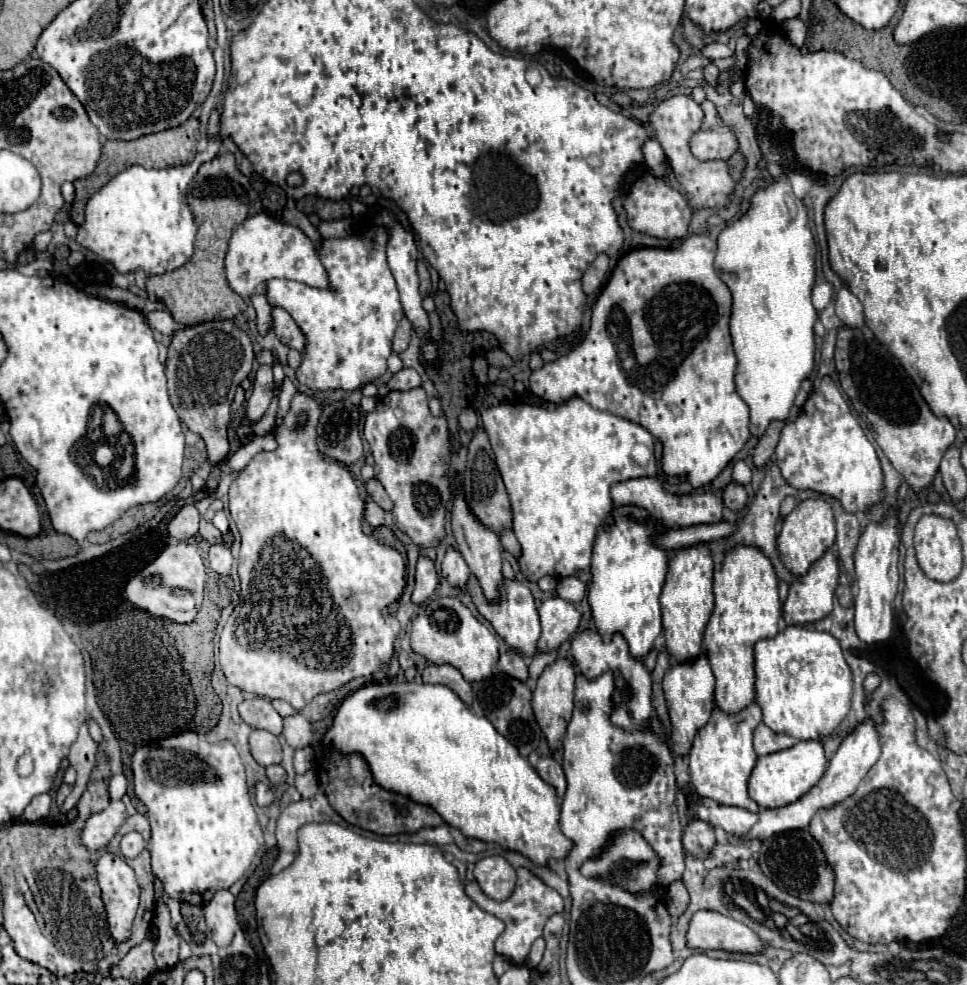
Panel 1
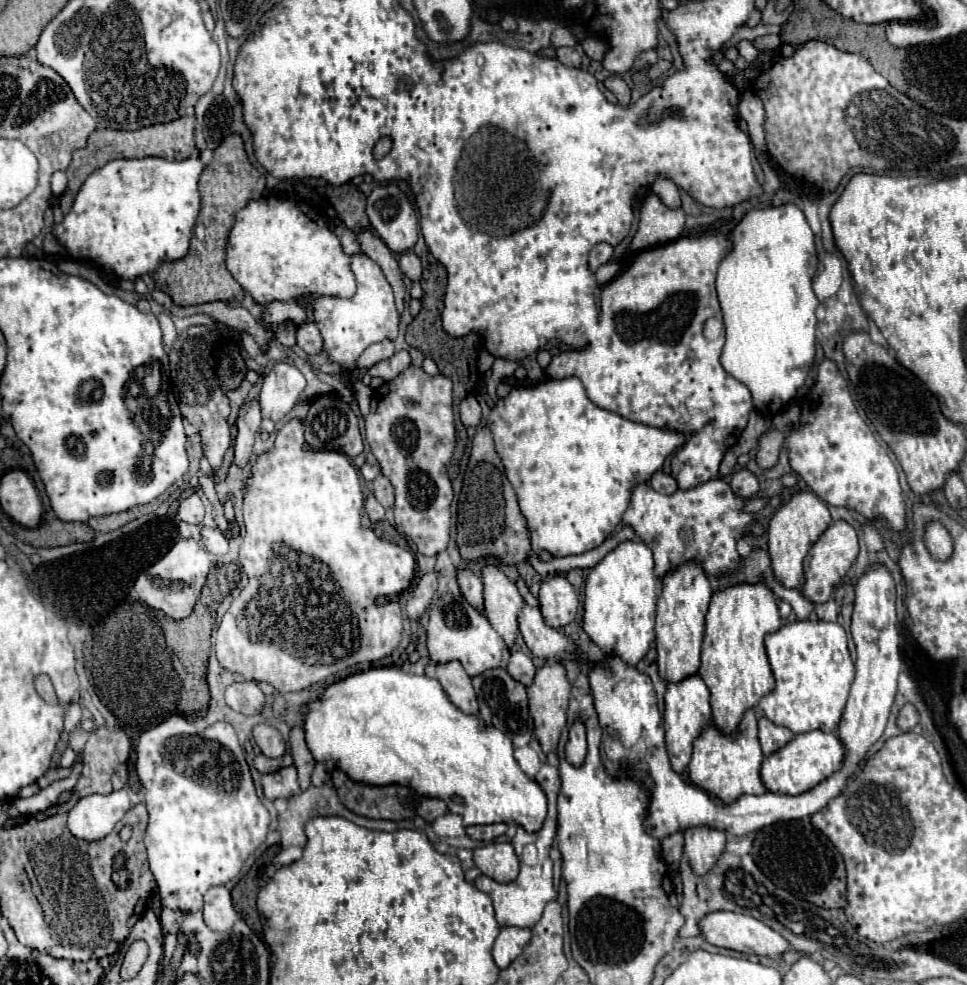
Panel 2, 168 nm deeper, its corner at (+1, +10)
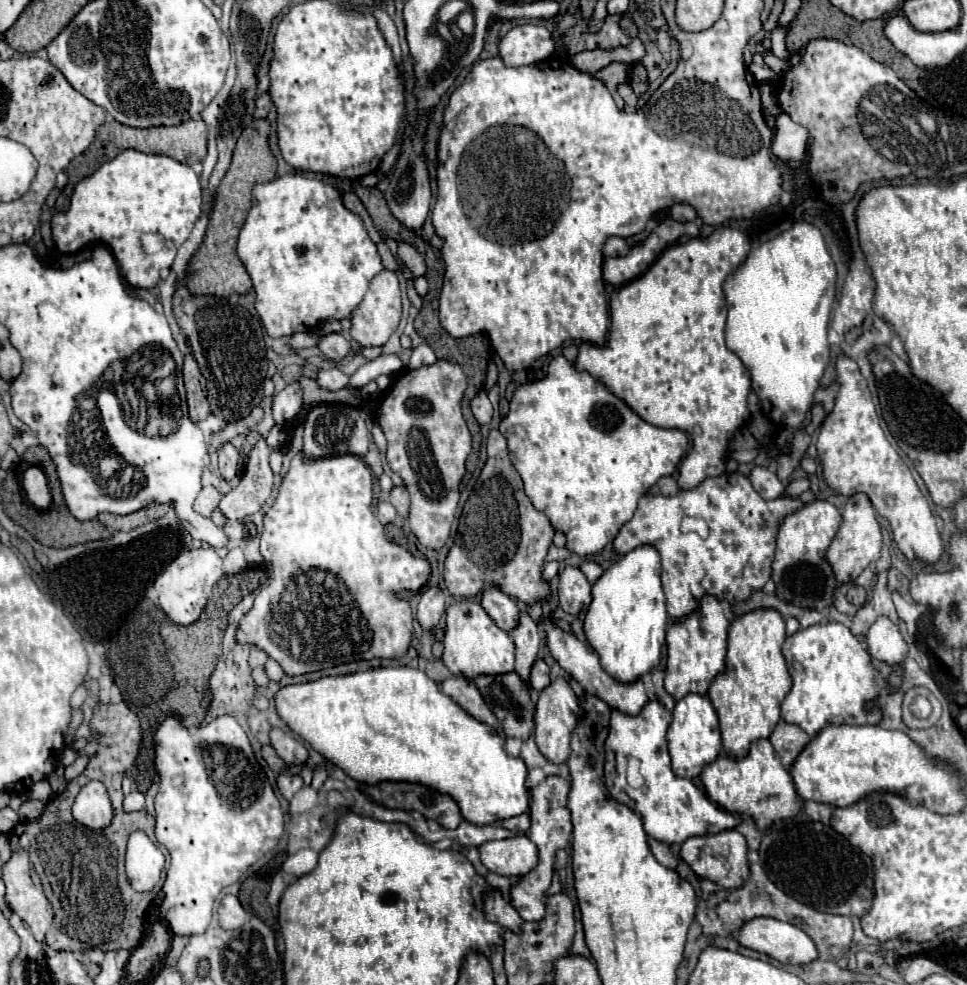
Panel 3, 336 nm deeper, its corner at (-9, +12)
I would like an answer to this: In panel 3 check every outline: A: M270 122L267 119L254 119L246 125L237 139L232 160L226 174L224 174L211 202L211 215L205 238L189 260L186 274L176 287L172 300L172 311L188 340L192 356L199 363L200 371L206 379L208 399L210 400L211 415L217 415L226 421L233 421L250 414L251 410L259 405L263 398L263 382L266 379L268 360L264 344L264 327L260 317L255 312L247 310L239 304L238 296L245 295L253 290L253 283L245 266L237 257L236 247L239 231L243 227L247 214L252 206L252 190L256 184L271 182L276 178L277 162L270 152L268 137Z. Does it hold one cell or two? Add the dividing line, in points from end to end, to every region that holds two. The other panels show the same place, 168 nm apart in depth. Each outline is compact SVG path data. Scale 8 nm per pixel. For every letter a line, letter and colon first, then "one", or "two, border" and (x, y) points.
A: two, border (185, 276), (185, 286), (192, 294), (212, 294), (215, 296), (235, 294), (237, 296)

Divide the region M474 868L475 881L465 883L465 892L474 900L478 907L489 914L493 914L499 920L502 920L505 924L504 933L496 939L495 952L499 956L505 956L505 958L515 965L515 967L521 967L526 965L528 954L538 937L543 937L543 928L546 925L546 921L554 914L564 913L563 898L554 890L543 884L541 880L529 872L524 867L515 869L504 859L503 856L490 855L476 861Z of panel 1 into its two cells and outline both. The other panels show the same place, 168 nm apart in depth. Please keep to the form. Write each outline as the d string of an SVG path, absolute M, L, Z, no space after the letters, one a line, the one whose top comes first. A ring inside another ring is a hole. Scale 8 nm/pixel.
M487 856L476 861L475 867L475 882L488 898L502 902L514 893L517 872L503 856Z
M520 867L516 869L516 872L516 887L508 900L498 902L488 898L480 890L478 882L475 881L465 883L465 892L470 899L478 904L481 910L493 914L504 922L504 933L496 939L495 952L499 956L505 956L511 965L521 967L522 965L526 965L528 954L535 940L538 937L543 937L543 928L546 925L546 921L554 916L554 914L564 913L565 906L562 896L554 888L543 884L529 870Z

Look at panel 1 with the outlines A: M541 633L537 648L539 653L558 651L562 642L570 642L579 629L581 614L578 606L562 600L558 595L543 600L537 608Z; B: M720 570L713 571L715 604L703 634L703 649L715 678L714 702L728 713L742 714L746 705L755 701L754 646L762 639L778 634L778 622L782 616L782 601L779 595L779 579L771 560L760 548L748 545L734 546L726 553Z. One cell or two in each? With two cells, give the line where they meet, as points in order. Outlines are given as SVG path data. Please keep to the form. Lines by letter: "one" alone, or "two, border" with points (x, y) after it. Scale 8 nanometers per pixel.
A: one
B: one

